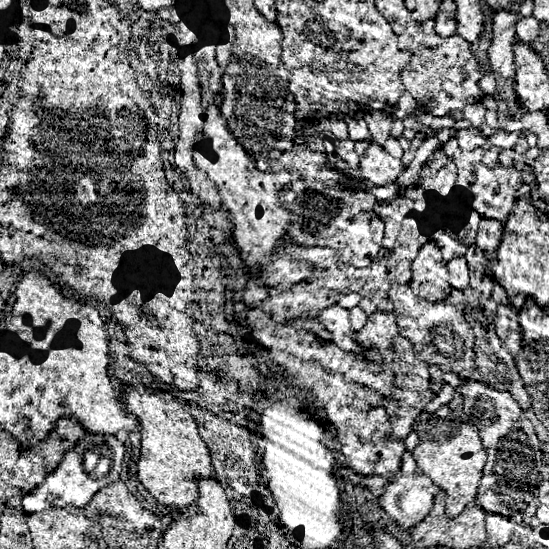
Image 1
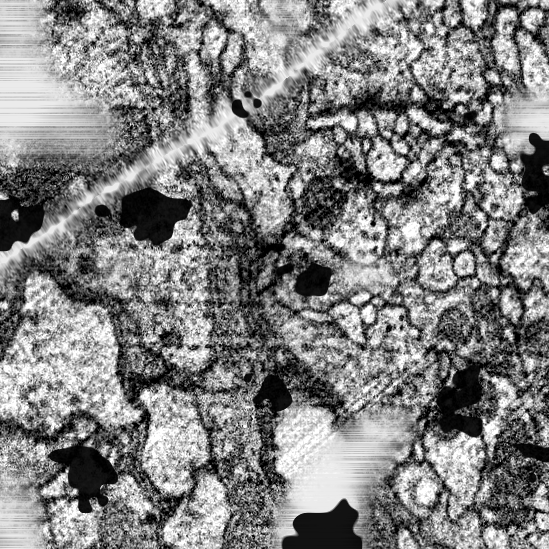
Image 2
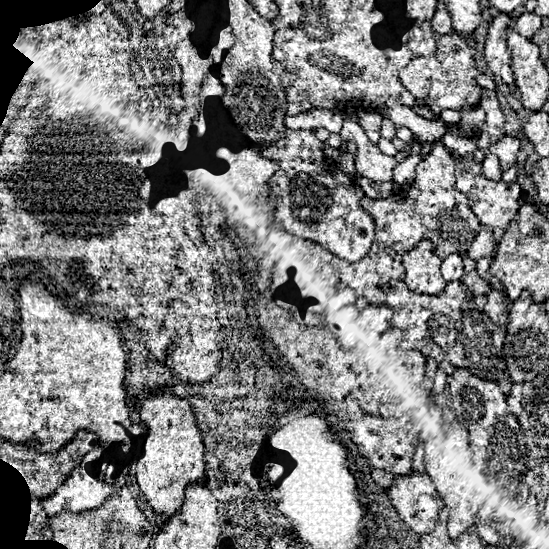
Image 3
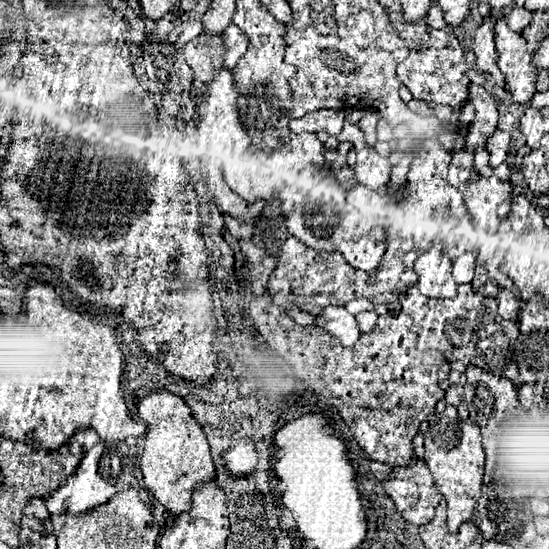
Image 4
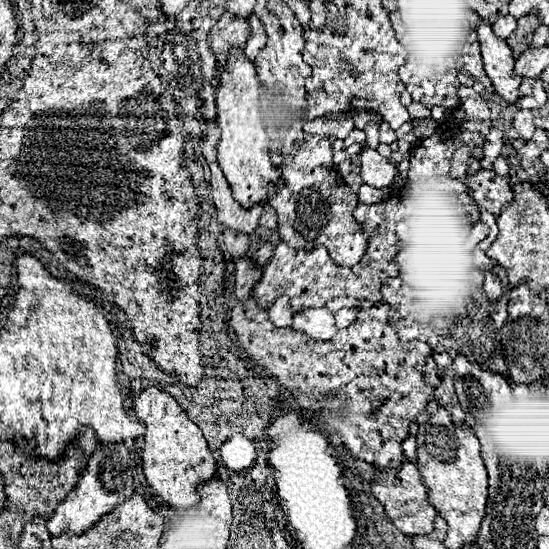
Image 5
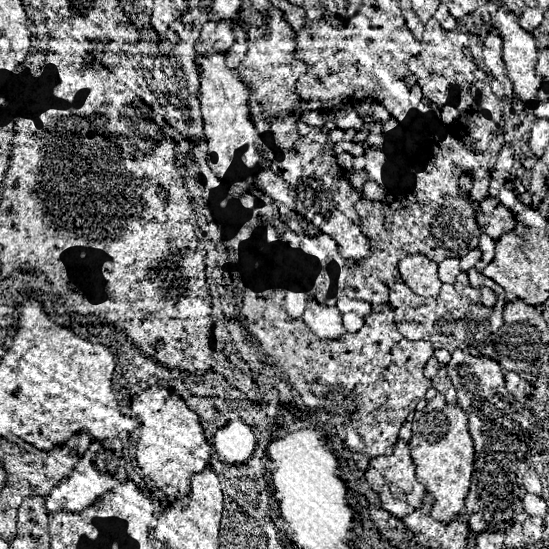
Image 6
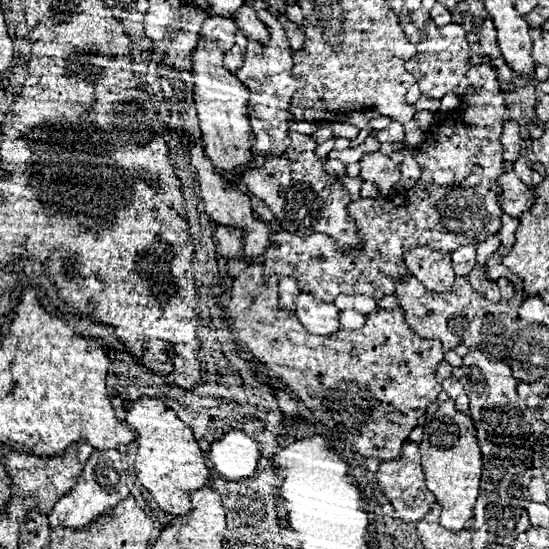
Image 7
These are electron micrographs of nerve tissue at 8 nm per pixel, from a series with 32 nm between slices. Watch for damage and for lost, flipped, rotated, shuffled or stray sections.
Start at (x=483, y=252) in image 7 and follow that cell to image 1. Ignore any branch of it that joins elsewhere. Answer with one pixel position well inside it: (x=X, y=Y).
(x=489, y=235)

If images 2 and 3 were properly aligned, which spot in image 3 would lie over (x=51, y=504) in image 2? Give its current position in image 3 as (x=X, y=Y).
(x=52, y=516)

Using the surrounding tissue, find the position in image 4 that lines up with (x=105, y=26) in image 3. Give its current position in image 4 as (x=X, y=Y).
(x=99, y=18)

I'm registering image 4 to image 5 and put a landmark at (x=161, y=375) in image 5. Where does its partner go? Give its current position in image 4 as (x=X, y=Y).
(x=170, y=379)

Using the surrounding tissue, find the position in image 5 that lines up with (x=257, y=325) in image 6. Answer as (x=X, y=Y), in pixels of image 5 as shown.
(x=243, y=337)

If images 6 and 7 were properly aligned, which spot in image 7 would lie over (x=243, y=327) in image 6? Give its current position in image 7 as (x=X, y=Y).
(x=232, y=333)

